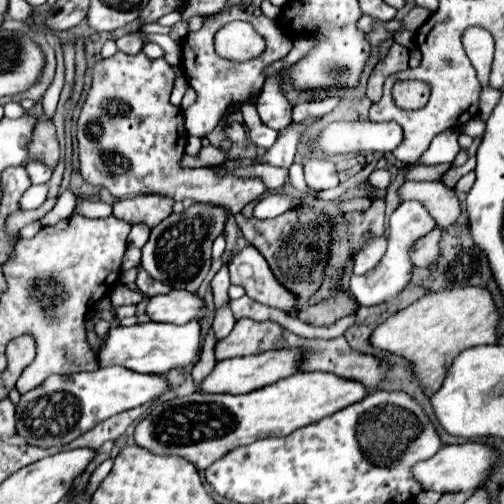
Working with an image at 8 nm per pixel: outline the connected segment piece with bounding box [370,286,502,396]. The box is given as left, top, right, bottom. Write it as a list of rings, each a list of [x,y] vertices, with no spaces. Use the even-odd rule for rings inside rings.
[[[482,286],[448,288],[440,292],[430,292],[412,306],[396,312],[384,324],[380,324],[370,342],[386,352],[400,354],[414,364],[414,372],[428,396],[440,390],[452,362],[456,356],[472,346],[496,344],[498,324],[502,314],[492,298],[492,294]]]

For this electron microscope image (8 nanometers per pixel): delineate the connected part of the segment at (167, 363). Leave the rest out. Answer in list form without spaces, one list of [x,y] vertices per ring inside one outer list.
[[[192,320],[184,326],[178,324],[158,324],[158,322],[146,322],[146,324],[134,324],[130,328],[126,326],[114,326],[108,332],[108,340],[100,348],[98,362],[100,366],[126,366],[136,372],[144,374],[164,374],[178,368],[188,368],[200,358],[200,324]]]

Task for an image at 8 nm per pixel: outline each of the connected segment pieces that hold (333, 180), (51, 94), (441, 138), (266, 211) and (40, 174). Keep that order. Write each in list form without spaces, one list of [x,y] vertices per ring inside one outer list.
[[[310,160],[310,162],[306,162],[304,178],[306,178],[306,184],[312,190],[318,190],[318,192],[334,188],[340,182],[338,174],[334,170],[334,164],[332,162],[324,162],[324,160]]]
[[[58,58],[56,78],[54,78],[54,82],[50,84],[50,88],[46,90],[44,98],[42,98],[42,104],[44,104],[44,120],[52,120],[52,116],[54,116],[54,110],[56,110],[56,104],[58,104],[60,90],[62,90],[62,84],[64,84],[64,78],[62,78],[62,60]]]
[[[452,128],[448,132],[438,134],[432,140],[430,150],[424,152],[422,158],[414,166],[428,166],[428,164],[440,164],[440,162],[452,164],[460,150],[458,133],[460,132],[457,128]]]
[[[268,194],[266,198],[262,198],[256,208],[254,208],[254,216],[256,218],[266,218],[266,216],[280,216],[286,210],[290,210],[294,206],[294,202],[286,196],[278,196],[278,194]]]
[[[30,160],[26,164],[26,172],[28,172],[32,184],[46,184],[50,180],[50,176],[52,176],[52,168],[50,166],[46,166],[42,162],[34,162],[34,160]]]

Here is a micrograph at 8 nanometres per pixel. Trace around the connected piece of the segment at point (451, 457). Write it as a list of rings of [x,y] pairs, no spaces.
[[[464,442],[464,444],[448,444],[434,454],[434,458],[428,458],[424,462],[418,462],[414,466],[414,478],[424,486],[424,490],[434,490],[440,494],[446,492],[474,492],[482,488],[490,478],[500,462],[500,452],[484,442]]]

